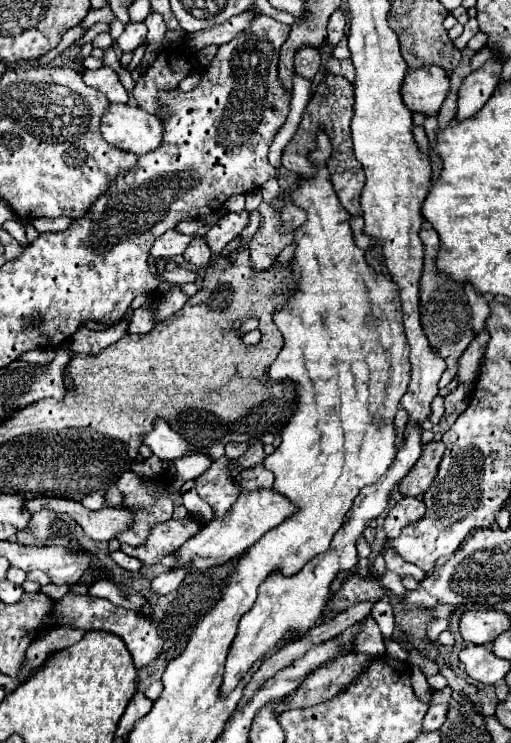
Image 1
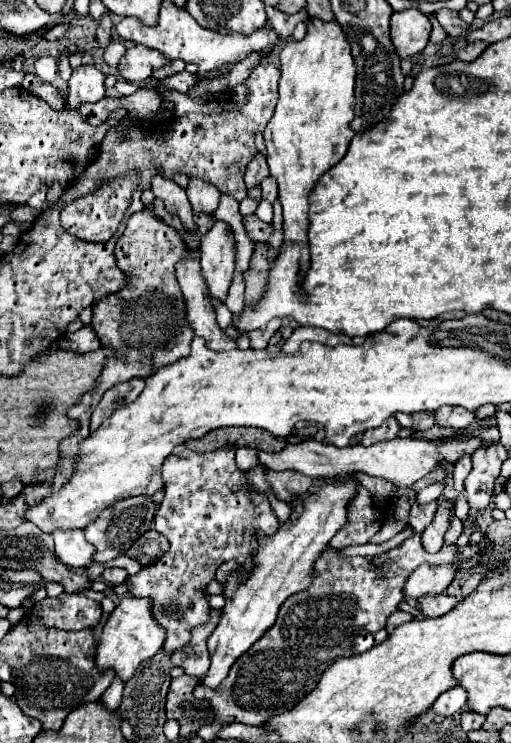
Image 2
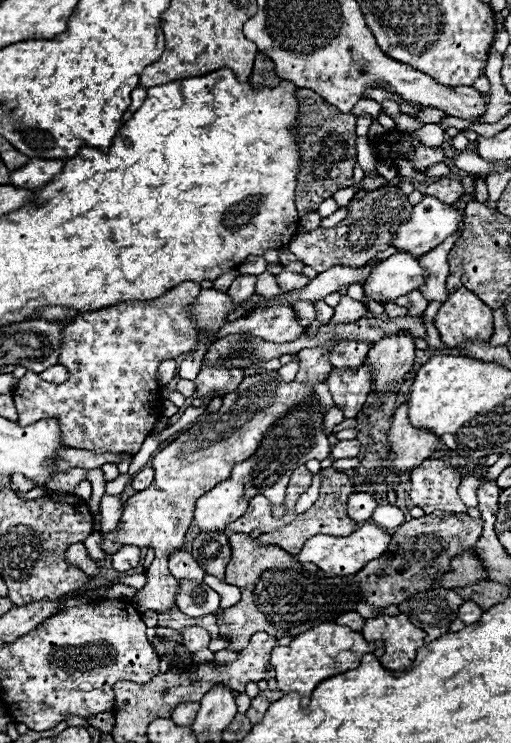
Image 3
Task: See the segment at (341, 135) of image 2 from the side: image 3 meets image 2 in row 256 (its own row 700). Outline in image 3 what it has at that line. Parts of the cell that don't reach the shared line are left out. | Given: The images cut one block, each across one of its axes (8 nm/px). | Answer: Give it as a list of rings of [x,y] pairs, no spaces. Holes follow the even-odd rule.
[[[320,624],[300,636],[296,636],[288,646],[278,646],[272,650],[270,664],[276,670],[276,682],[278,690],[282,692],[298,692],[302,706],[308,704],[312,690],[326,678],[332,678],[336,674],[356,670],[360,666],[360,660],[364,654],[374,652],[378,648],[378,642],[366,642],[362,634],[348,630],[340,624]]]

